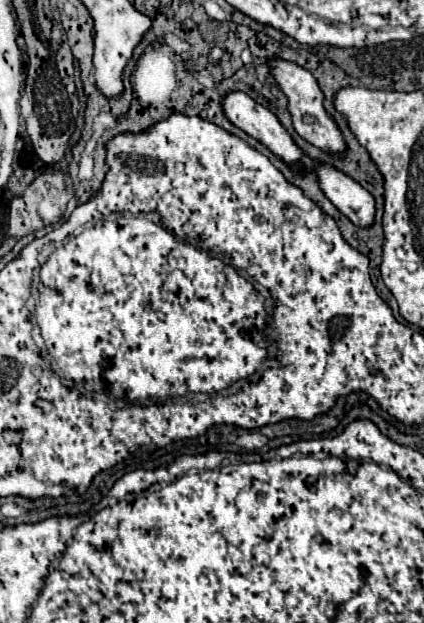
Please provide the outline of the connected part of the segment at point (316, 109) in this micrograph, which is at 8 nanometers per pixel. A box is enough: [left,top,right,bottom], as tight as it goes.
[267,57,345,153]

